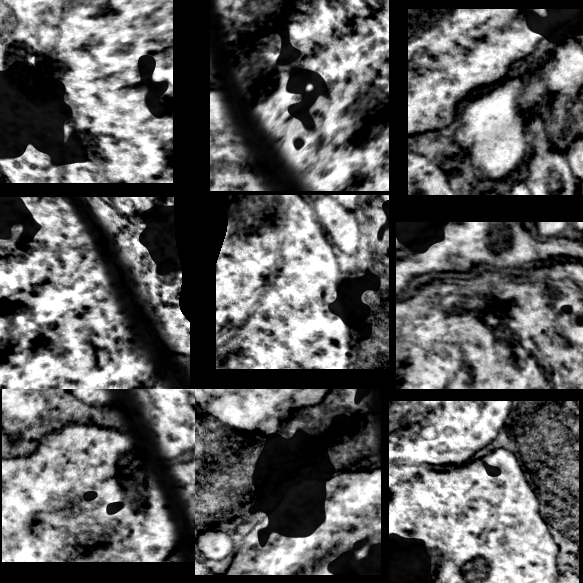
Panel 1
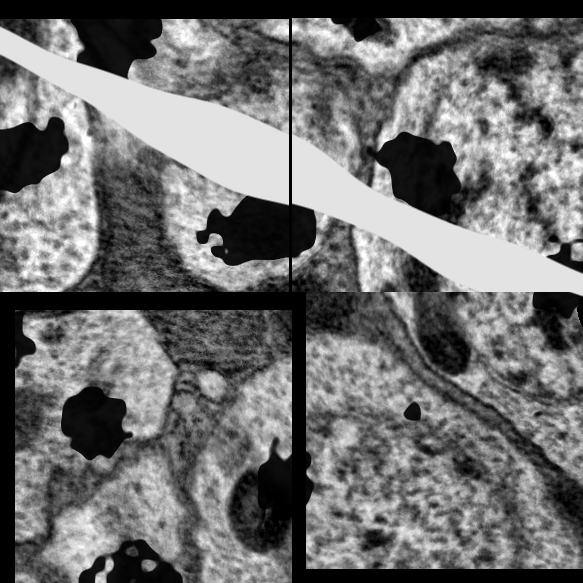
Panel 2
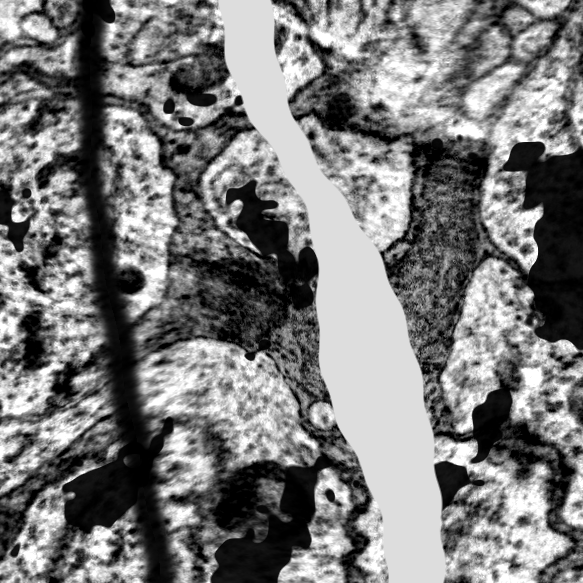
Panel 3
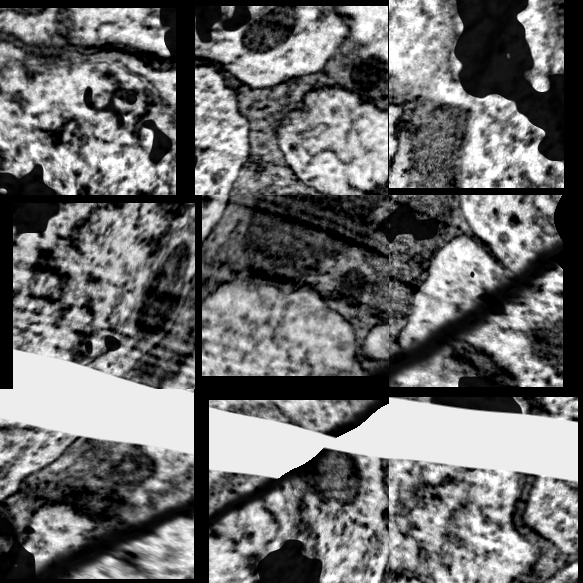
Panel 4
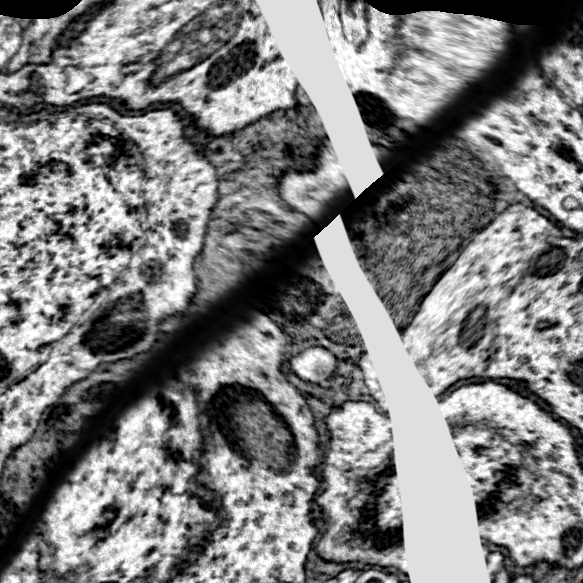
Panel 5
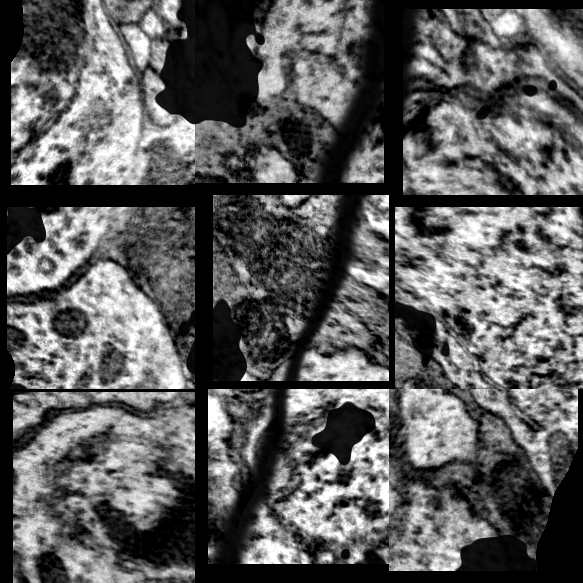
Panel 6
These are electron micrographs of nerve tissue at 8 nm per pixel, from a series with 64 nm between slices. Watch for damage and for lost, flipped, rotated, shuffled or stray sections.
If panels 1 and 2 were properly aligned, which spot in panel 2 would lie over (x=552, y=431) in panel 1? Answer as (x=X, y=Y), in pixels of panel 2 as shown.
(x=145, y=277)

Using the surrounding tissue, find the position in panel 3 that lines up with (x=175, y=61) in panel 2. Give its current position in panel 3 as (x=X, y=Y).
(x=416, y=92)

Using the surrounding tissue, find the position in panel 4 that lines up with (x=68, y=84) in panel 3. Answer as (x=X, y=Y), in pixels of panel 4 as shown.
(x=45, y=45)

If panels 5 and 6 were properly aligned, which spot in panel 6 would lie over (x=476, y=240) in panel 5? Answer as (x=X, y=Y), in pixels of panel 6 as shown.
(x=141, y=299)

